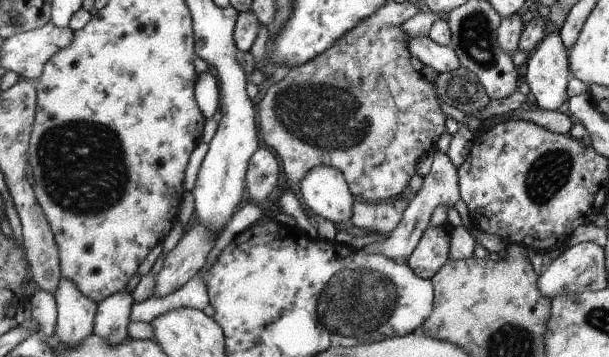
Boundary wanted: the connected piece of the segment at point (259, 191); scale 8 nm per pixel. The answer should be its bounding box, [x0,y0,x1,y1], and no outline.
[247,150,279,205]

